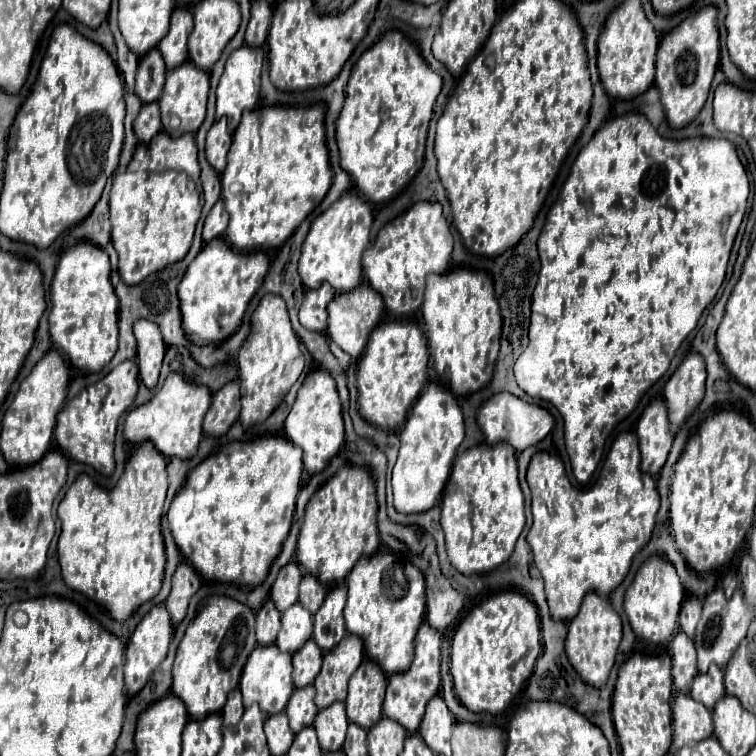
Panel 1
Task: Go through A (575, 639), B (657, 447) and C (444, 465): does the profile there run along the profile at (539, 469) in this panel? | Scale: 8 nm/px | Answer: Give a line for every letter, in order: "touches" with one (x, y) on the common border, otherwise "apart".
A: touches (582, 600)
B: touches (640, 456)
C: apart

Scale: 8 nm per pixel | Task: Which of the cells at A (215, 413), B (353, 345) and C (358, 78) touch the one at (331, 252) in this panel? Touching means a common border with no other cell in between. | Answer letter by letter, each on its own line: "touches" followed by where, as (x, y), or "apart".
A: apart
B: touches (350, 290)
C: touches (363, 195)

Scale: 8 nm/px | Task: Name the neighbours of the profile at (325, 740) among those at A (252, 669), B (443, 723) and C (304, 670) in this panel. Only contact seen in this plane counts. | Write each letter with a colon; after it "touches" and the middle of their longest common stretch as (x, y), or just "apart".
A: apart
B: apart
C: apart

